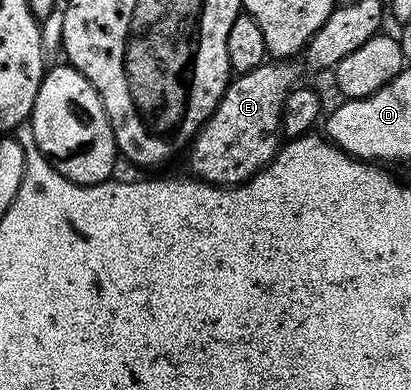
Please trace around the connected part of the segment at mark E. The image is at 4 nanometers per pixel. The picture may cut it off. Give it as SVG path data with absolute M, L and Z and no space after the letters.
M266 62L255 70L234 75L219 106L188 145L190 173L207 184L222 186L243 184L259 174L277 156L283 104L298 84L293 62Z

